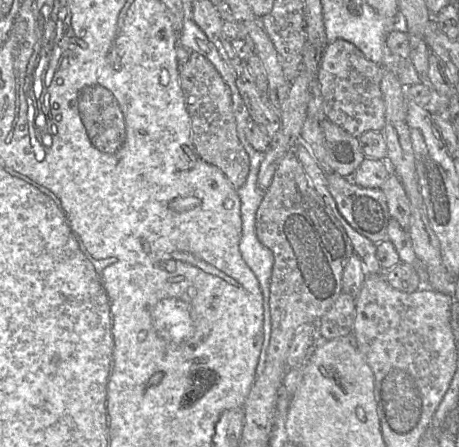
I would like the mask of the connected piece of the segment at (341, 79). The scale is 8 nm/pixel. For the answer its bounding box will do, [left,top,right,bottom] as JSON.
[318,39,385,138]

